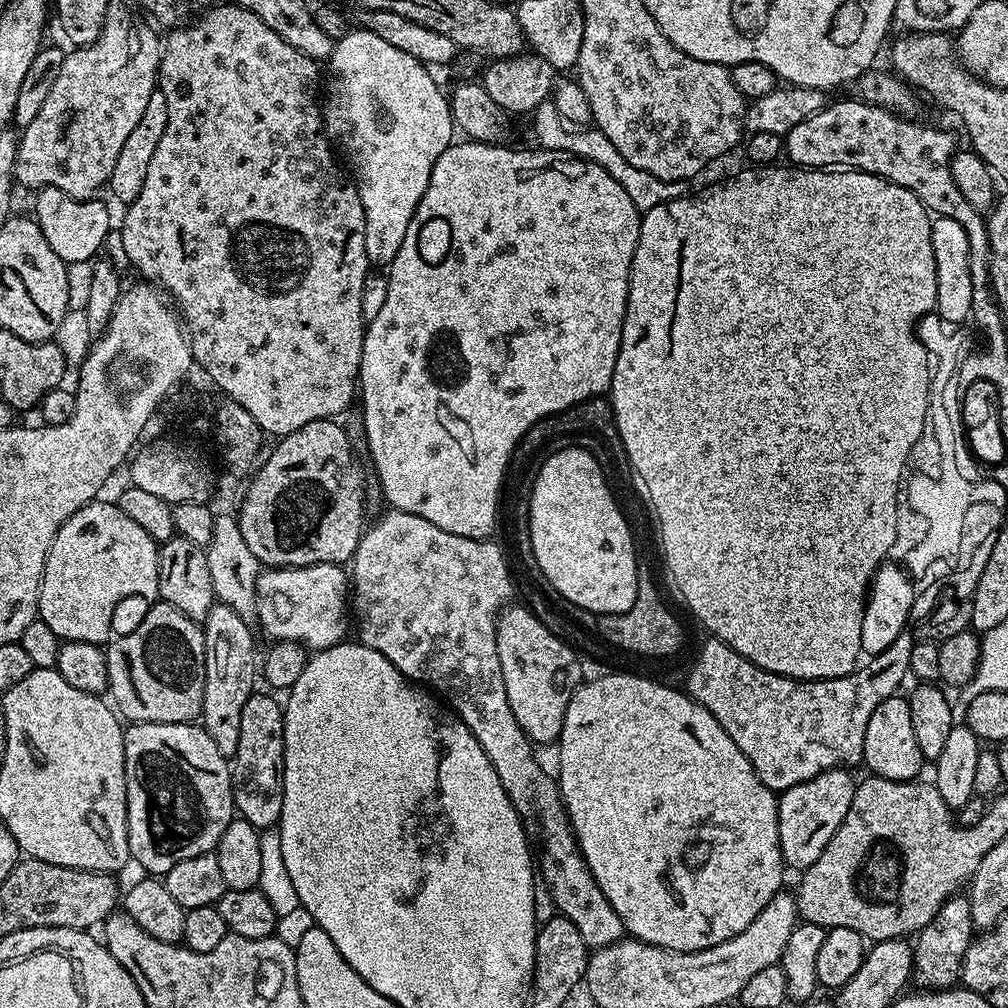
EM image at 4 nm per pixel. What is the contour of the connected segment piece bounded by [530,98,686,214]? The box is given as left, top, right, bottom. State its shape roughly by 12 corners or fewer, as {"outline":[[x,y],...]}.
{"outline":[[550,98],[535,108],[539,147],[602,166],[641,214],[685,195],[632,166],[599,128],[567,121]]}

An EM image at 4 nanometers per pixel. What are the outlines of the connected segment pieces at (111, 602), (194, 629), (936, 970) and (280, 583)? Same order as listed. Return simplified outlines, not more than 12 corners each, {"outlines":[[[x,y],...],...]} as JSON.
{"outlines":[[[104,498],[58,530],[39,619],[109,643],[158,590],[158,542]],[[156,602],[107,645],[111,703],[195,721],[203,627]],[[954,895],[915,937],[912,975],[924,990],[960,980],[974,925]],[[267,569],[256,618],[317,652],[347,637],[348,574]]]}

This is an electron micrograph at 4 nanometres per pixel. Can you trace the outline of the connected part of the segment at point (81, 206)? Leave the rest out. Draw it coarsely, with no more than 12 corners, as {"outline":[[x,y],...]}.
{"outline":[[35,193],[37,226],[64,264],[91,261],[114,228],[100,198]]}

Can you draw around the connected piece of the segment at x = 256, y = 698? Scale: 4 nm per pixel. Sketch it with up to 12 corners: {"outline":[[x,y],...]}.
{"outline":[[264,690],[246,698],[230,760],[232,803],[279,825],[286,721]]}

